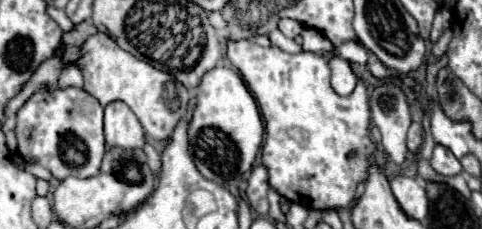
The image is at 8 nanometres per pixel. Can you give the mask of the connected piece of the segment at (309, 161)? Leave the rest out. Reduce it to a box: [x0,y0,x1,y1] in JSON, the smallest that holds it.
[228,40,386,210]

